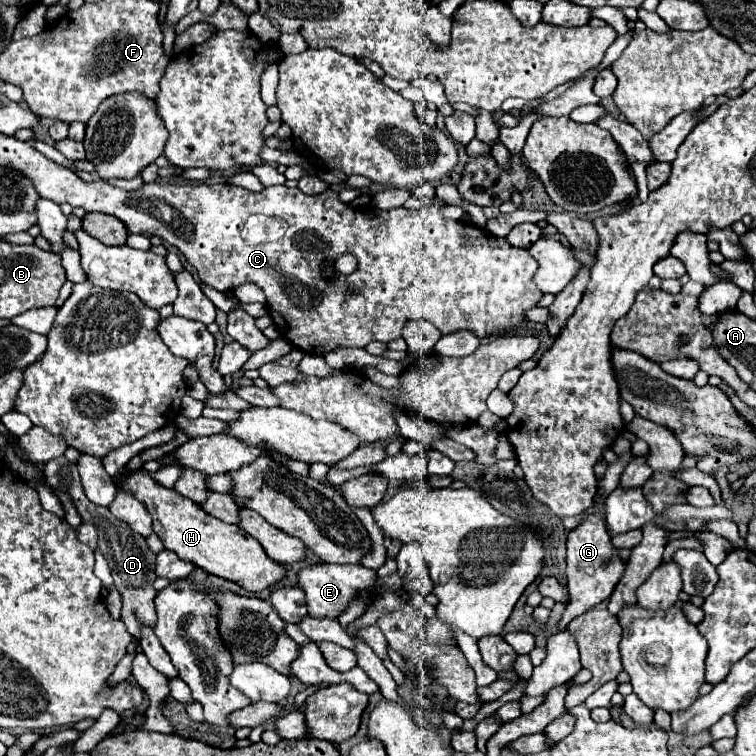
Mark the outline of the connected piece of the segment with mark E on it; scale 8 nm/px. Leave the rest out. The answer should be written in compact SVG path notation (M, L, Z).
M312 563L298 573L300 589L306 593L308 617L312 619L338 619L362 589L374 587L374 581L376 581L376 573L362 565Z

